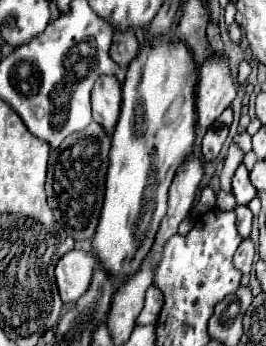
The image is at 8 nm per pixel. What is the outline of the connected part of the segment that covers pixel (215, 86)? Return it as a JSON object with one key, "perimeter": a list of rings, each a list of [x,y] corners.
{"perimeter":[[[213,55],[199,67],[199,79],[195,87],[197,123],[207,129],[235,99],[237,91],[229,73],[229,59]]]}

